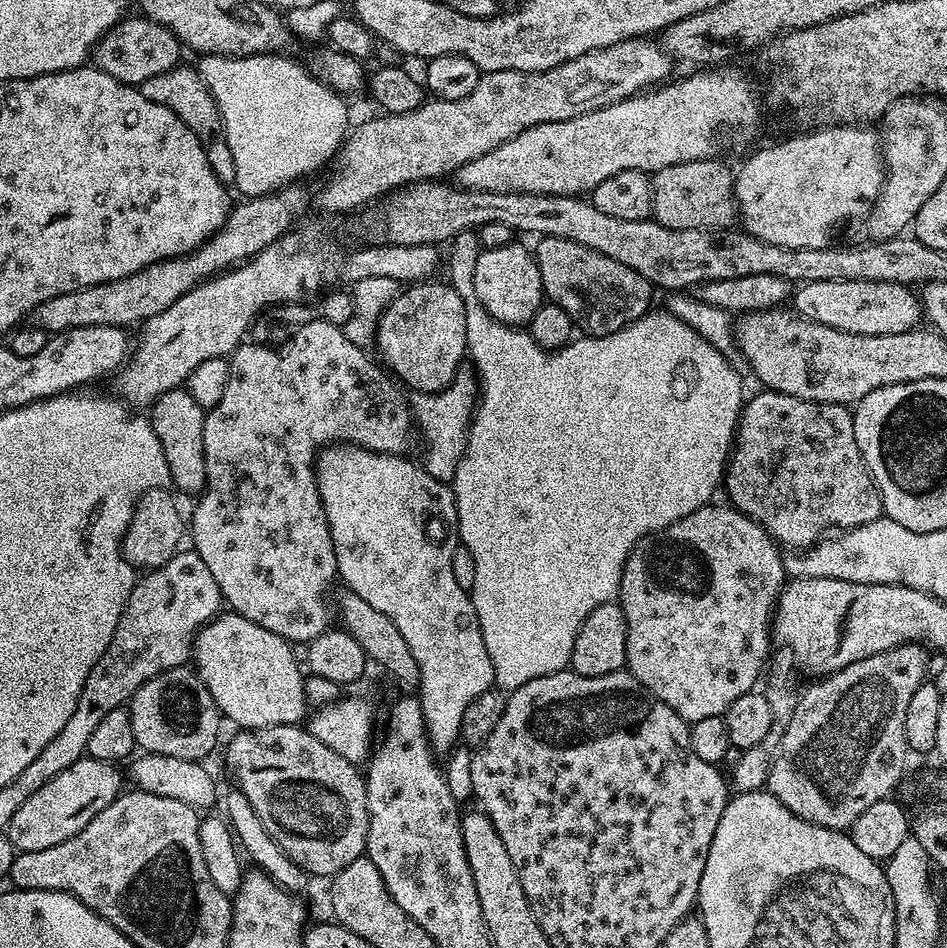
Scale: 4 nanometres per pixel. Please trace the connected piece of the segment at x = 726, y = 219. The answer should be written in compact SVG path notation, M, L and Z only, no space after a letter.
M720 158L711 160L691 160L685 164L666 166L658 170L652 177L652 216L656 223L670 230L694 230L695 228L711 228L713 230L728 230L733 227L732 219L738 216L736 202L736 185L733 169L724 165Z

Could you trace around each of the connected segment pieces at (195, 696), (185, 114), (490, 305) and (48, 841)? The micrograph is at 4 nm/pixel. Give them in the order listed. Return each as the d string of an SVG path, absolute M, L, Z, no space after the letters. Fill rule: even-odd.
M191 667L171 668L150 678L133 694L130 711L136 747L141 753L200 762L216 748L222 713Z
M177 66L166 70L166 74L158 74L158 78L148 78L146 82L139 84L140 93L145 98L150 98L150 102L158 102L158 106L166 106L174 110L174 114L178 114L178 118L182 118L182 122L186 122L186 126L190 126L190 130L194 130L194 134L202 142L214 174L218 174L222 183L229 186L235 185L234 154L230 154L230 146L226 142L224 133L224 123L212 92L195 67L184 67Z
M519 242L501 248L483 249L477 260L473 278L479 301L499 324L531 325L534 314L546 300L540 265L537 264L535 255L531 251L528 253Z
M85 758L50 778L50 782L40 787L31 798L26 798L14 818L10 818L6 834L16 851L46 850L58 846L58 842L66 842L66 838L74 838L94 814L102 814L110 802L120 797L125 784L116 768L119 767L115 763L106 760Z

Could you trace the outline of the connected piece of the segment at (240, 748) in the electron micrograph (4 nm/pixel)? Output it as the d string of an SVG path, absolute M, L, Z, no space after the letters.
M283 724L269 728L240 730L235 734L237 736L228 744L228 764L232 767L237 782L240 783L237 784L239 791L246 794L250 806L254 806L254 814L258 814L258 818L262 818L262 826L266 826L266 830L270 830L274 842L278 842L278 846L282 846L282 850L286 850L288 857L298 867L304 869L313 877L325 876L325 878L331 878L346 866L350 866L350 862L354 862L360 856L365 855L368 843L368 803L366 802L366 786L364 785L365 777L357 765L346 762L346 758L334 754L334 750L330 750L330 746L318 742L318 738L314 738L314 734L310 734L307 727L304 726Z

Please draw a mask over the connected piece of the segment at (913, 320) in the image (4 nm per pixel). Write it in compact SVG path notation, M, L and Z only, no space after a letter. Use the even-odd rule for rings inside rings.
M810 282L800 284L794 292L794 311L818 322L846 330L850 334L898 334L917 327L922 309L917 296L907 284L894 282Z

